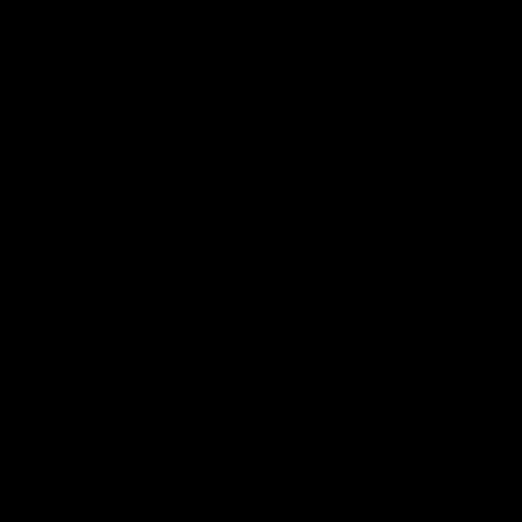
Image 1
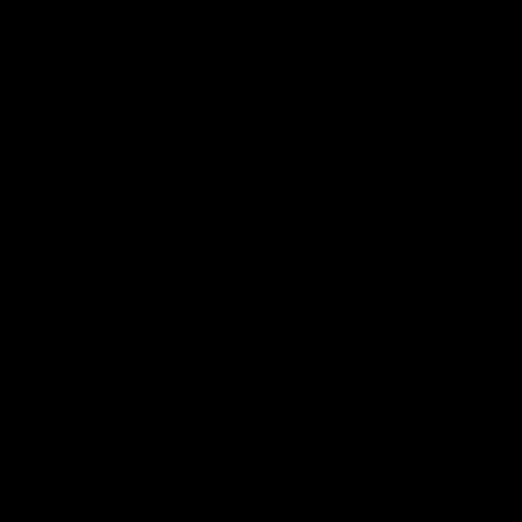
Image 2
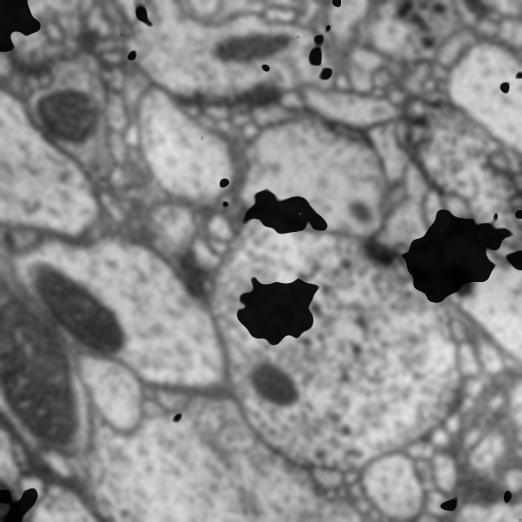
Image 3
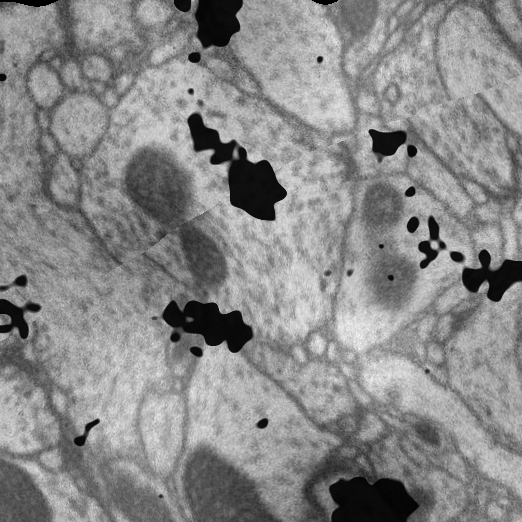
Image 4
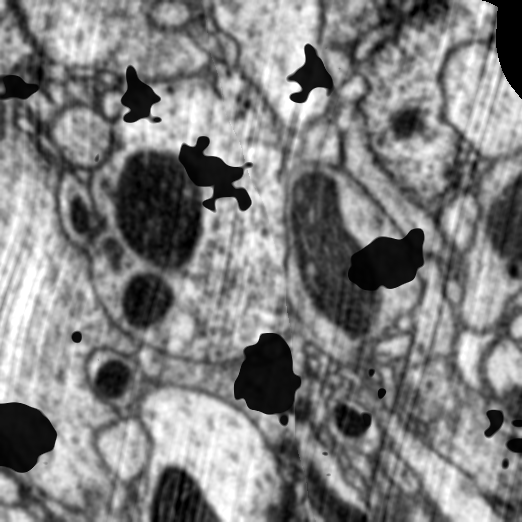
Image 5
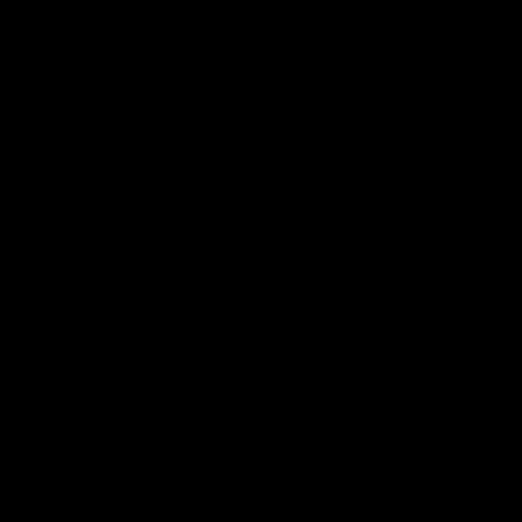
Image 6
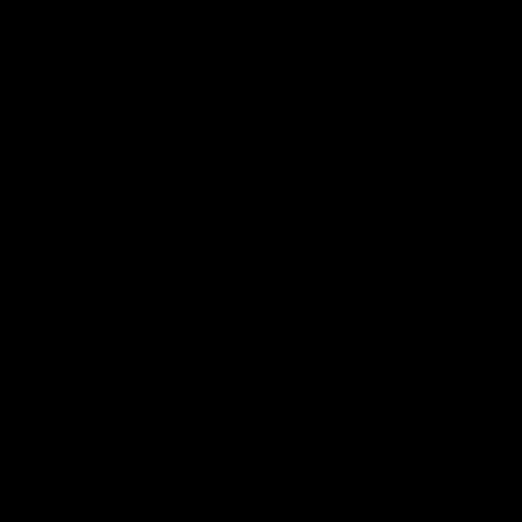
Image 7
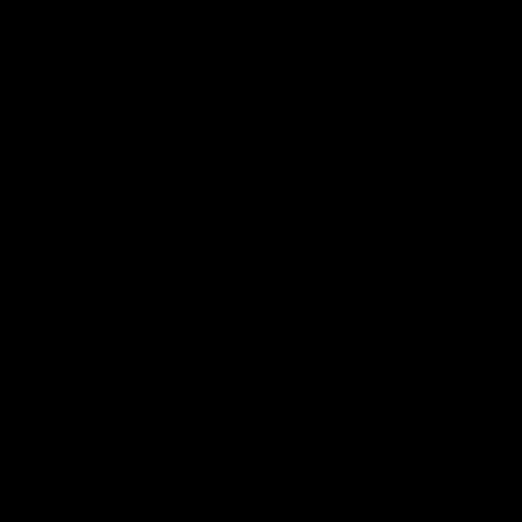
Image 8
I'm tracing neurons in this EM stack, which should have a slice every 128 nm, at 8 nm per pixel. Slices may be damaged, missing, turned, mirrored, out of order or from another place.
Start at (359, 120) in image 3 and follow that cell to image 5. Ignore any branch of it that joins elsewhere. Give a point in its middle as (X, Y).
(434, 330)

